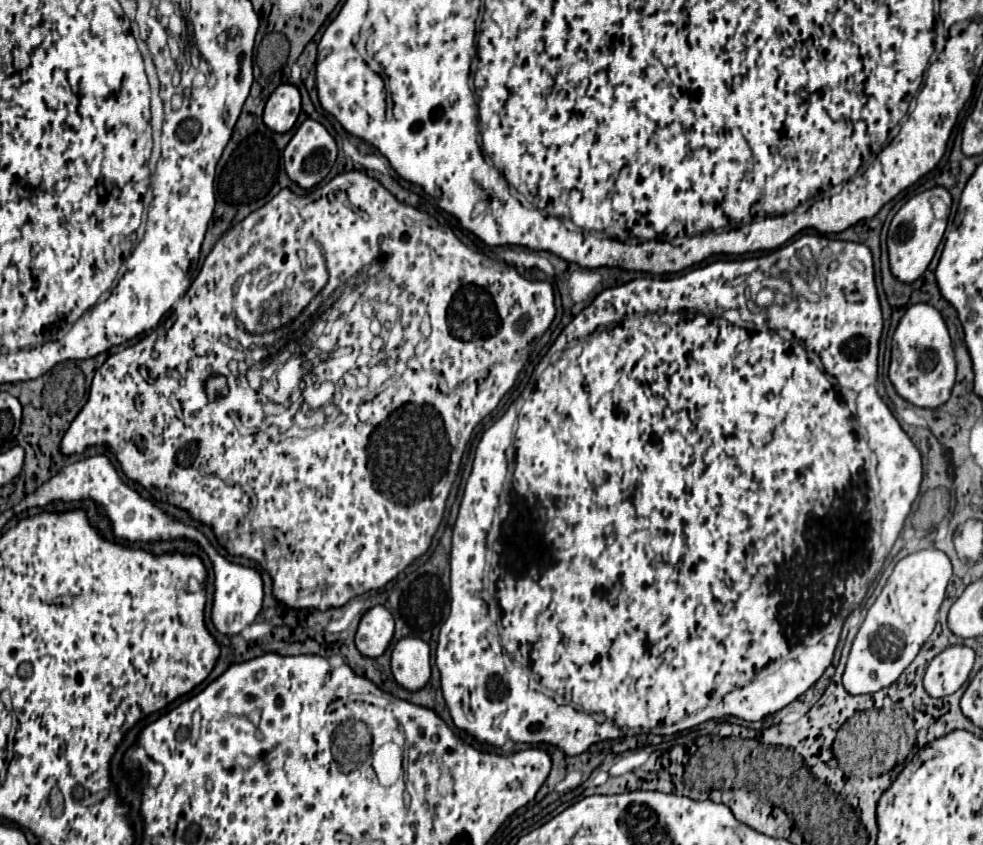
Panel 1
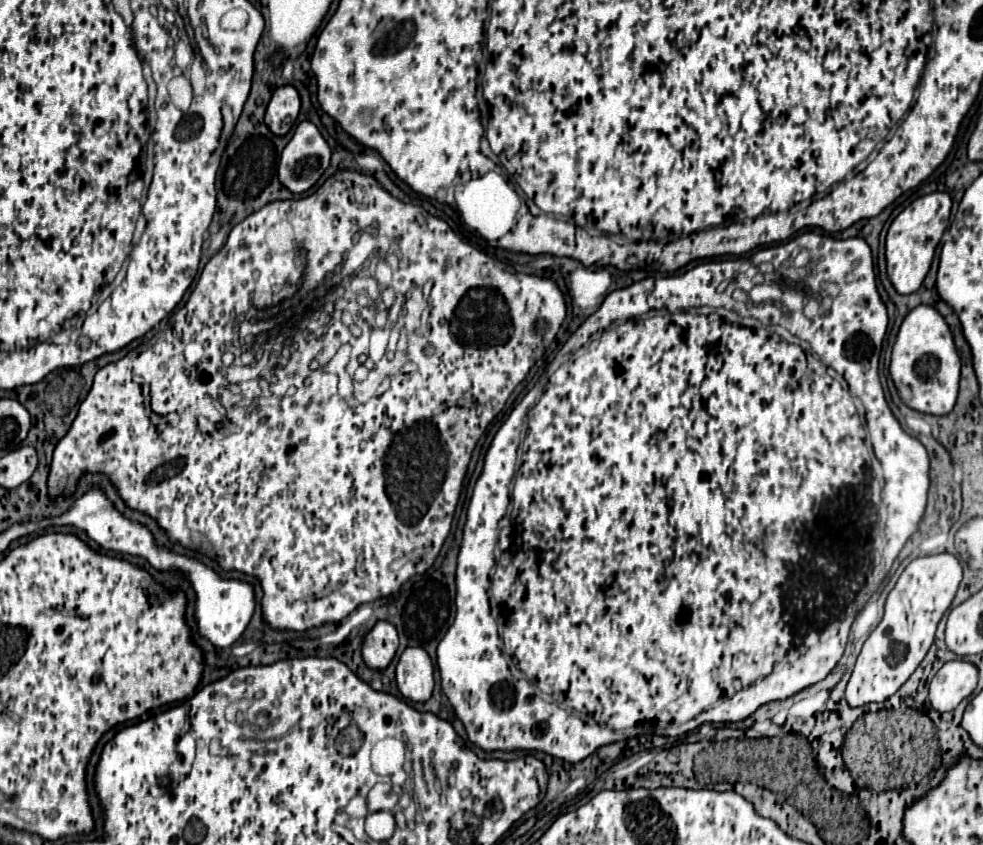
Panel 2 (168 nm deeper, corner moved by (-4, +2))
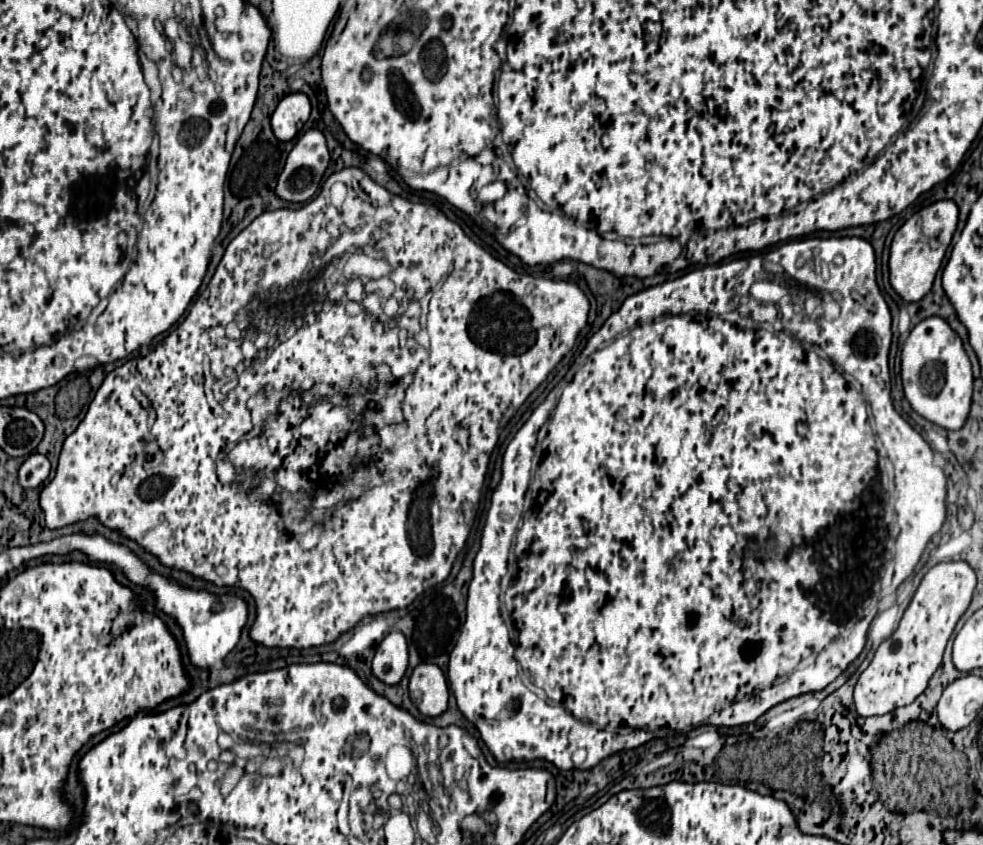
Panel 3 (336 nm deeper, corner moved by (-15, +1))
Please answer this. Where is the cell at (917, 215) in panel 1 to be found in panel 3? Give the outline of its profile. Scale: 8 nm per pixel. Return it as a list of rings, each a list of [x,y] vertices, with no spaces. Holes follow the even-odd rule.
[[[943,199],[929,207],[923,207],[895,233],[893,243],[891,243],[891,257],[889,257],[889,273],[891,273],[889,279],[891,279],[893,289],[905,301],[913,303],[913,301],[923,299],[929,293],[935,273],[939,271],[945,251],[957,229],[957,219],[959,219],[959,209],[955,201]]]

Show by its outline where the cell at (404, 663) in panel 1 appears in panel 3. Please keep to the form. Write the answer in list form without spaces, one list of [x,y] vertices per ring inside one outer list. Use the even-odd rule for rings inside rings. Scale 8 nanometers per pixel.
[[[419,663],[409,681],[413,705],[427,717],[437,717],[447,709],[449,687],[443,671],[433,663]]]

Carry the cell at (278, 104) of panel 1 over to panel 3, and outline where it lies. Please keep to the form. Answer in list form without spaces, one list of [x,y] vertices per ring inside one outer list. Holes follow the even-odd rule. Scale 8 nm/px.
[[[289,93],[285,95],[275,113],[271,115],[271,127],[277,139],[291,141],[299,129],[305,125],[311,113],[311,103],[305,93]]]

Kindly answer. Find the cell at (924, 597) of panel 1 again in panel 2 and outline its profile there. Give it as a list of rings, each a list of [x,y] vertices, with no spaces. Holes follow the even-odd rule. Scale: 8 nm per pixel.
[[[952,554],[924,556],[912,560],[888,594],[886,612],[878,628],[868,636],[856,660],[852,676],[846,686],[846,702],[852,708],[884,702],[900,690],[900,686],[920,666],[934,642],[938,622],[950,608],[958,584],[962,580],[962,566]]]

